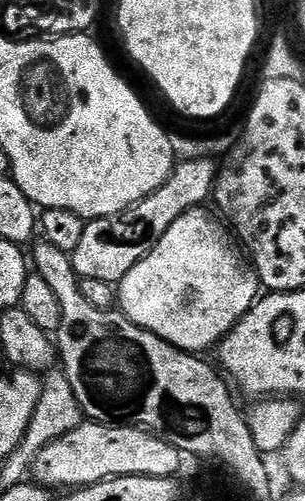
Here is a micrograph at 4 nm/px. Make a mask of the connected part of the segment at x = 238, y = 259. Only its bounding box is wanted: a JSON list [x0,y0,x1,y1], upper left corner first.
[118,207,261,354]

